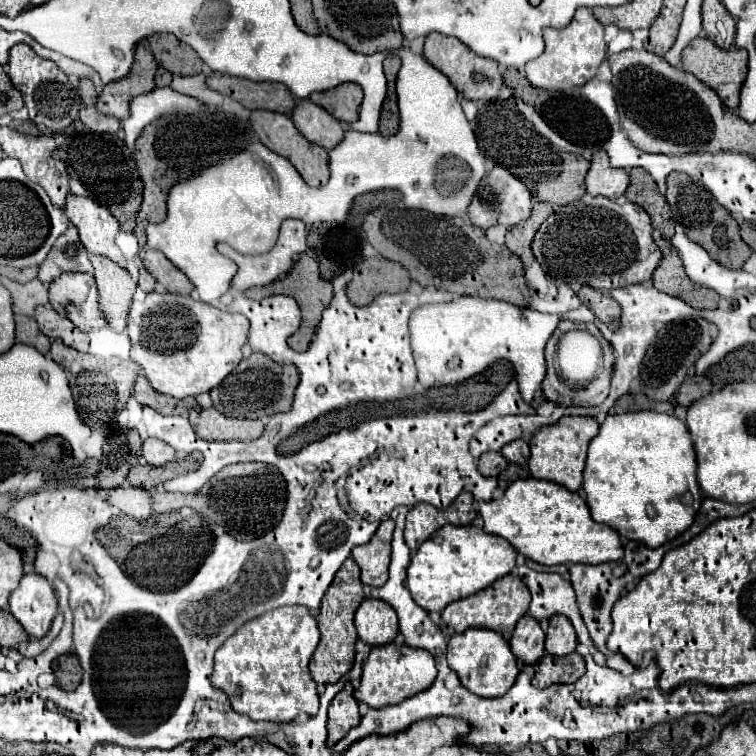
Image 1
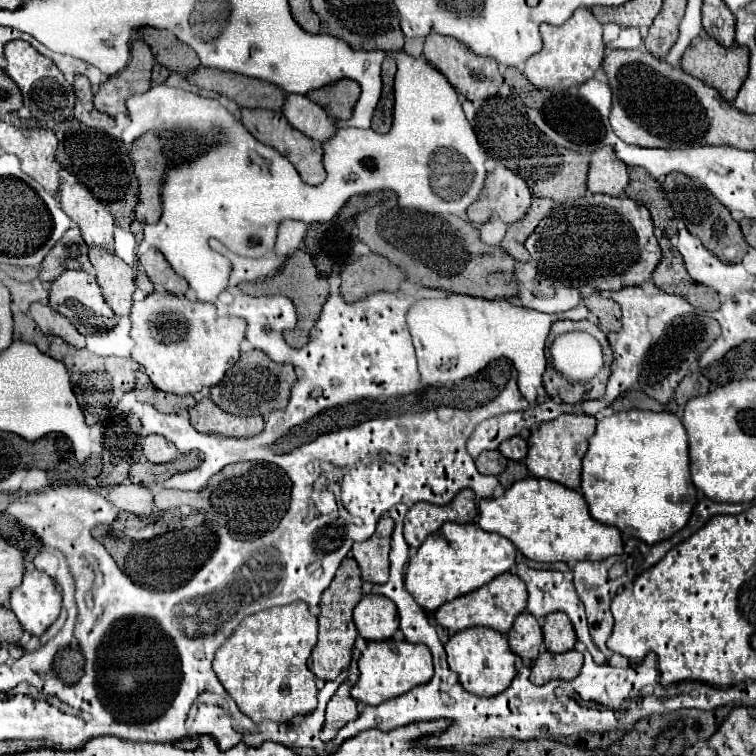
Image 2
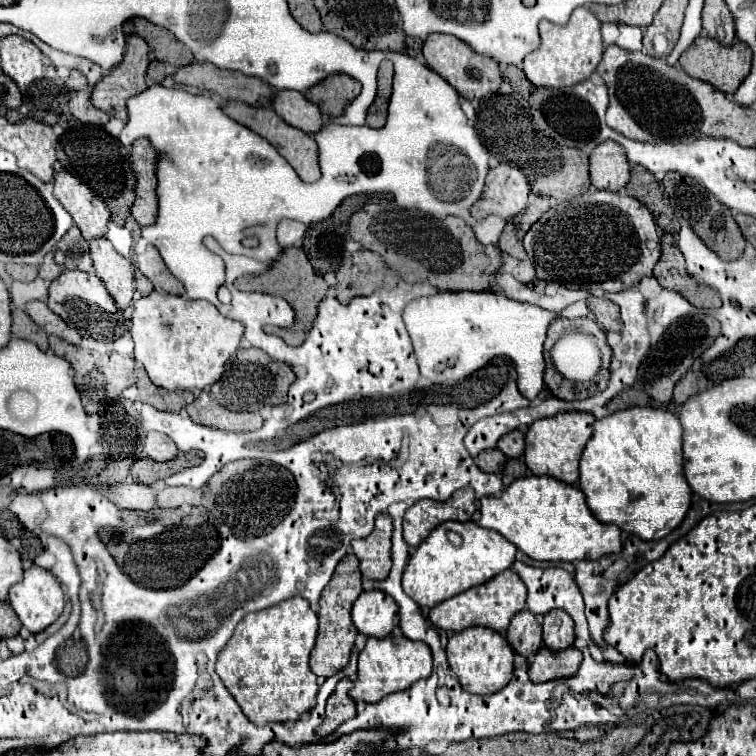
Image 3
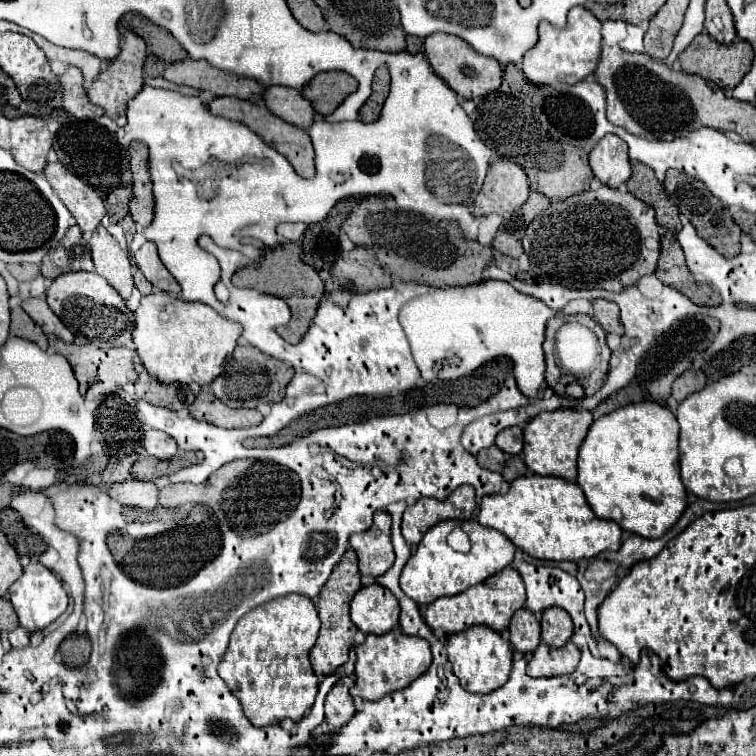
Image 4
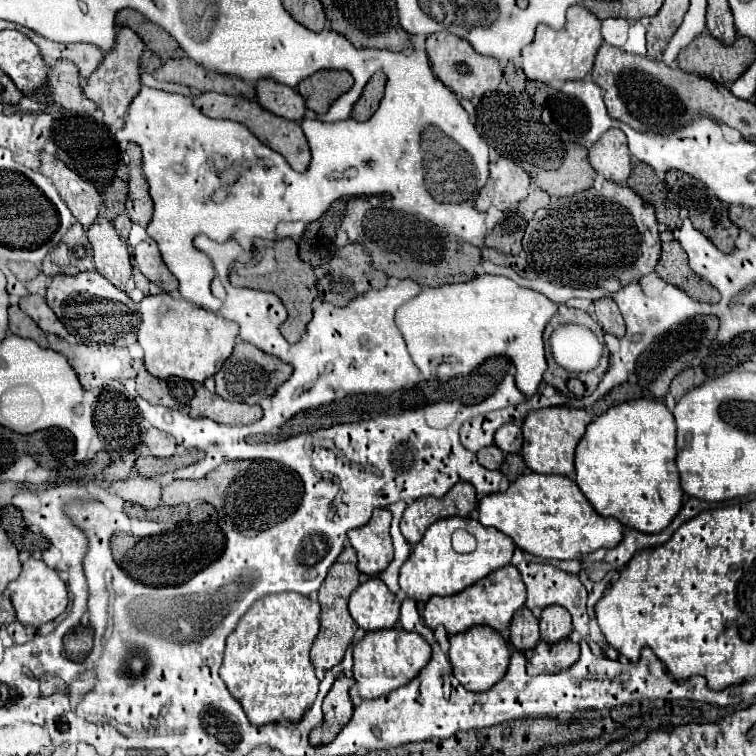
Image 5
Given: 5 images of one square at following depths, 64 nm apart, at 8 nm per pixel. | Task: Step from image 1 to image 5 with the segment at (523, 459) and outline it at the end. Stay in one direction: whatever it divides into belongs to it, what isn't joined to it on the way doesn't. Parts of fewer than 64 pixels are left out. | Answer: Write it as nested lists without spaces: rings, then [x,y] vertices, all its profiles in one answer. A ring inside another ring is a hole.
[[[504,424],[502,428],[498,428],[498,432],[494,436],[494,444],[506,454],[520,452],[520,448],[522,448],[522,430],[520,430],[520,426]]]

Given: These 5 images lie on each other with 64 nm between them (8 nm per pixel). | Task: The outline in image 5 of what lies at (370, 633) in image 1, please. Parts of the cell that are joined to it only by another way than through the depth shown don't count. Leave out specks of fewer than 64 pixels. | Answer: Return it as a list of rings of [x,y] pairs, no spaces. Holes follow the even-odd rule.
[[[372,578],[352,592],[348,608],[354,622],[366,632],[386,630],[398,622],[400,600],[380,578]]]

